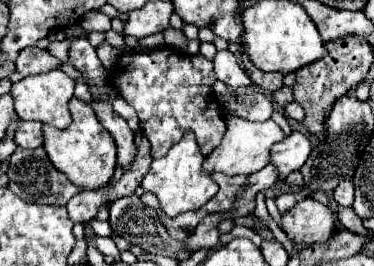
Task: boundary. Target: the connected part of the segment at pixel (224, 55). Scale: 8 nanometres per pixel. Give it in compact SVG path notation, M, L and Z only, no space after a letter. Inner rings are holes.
M218 50L214 57L214 73L216 79L224 81L230 87L246 87L250 85L250 77L242 69L238 57L229 50Z

